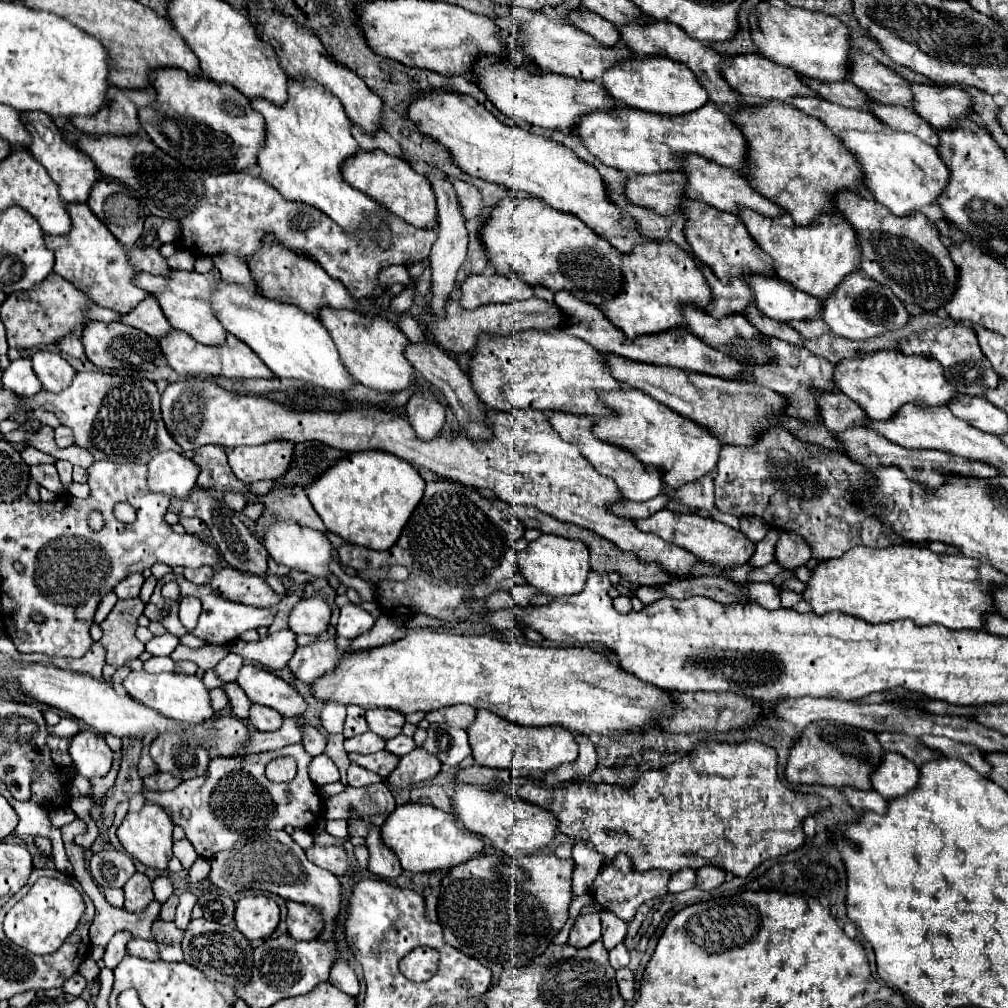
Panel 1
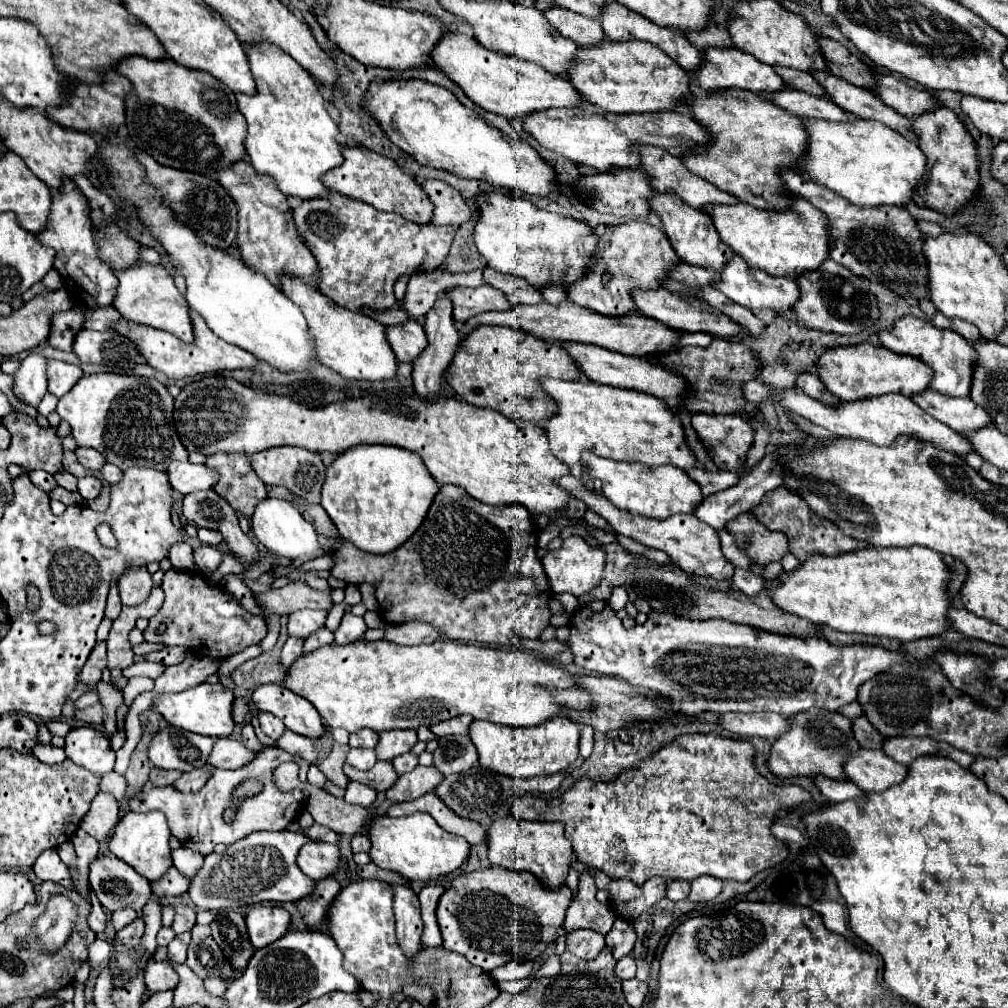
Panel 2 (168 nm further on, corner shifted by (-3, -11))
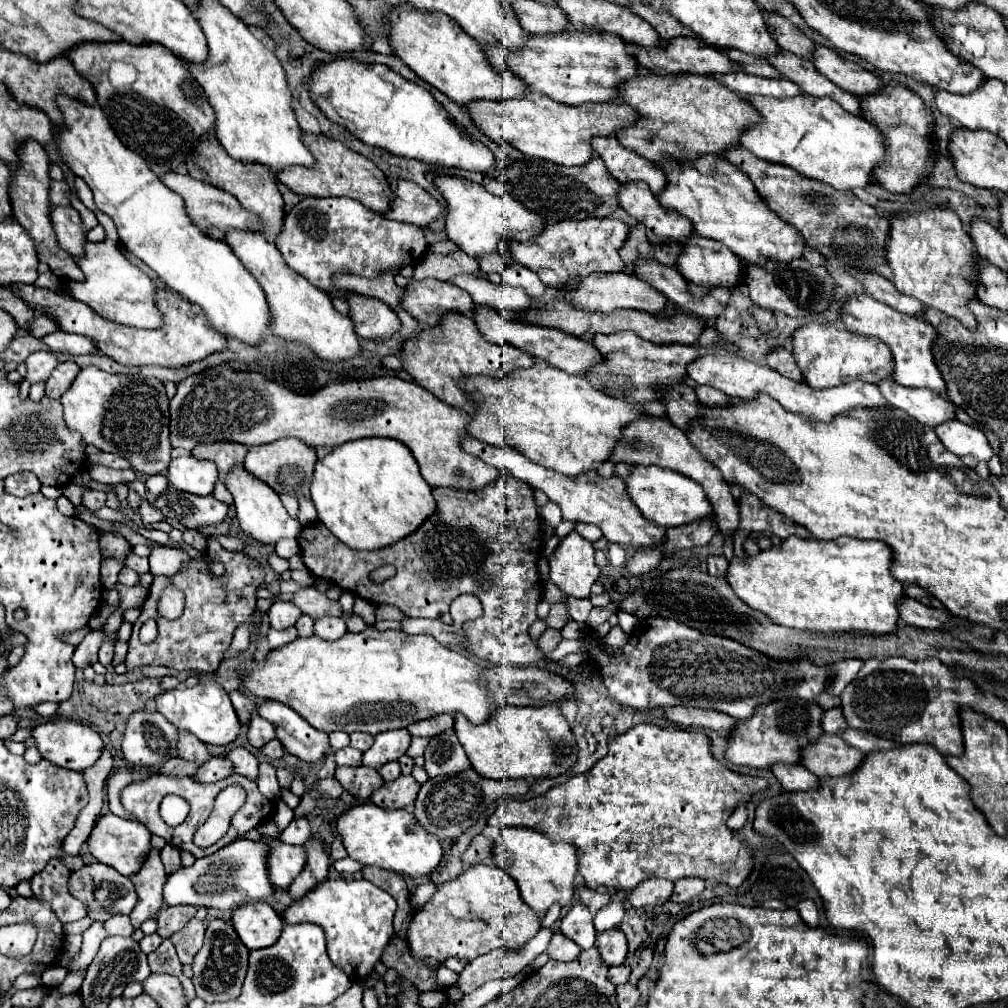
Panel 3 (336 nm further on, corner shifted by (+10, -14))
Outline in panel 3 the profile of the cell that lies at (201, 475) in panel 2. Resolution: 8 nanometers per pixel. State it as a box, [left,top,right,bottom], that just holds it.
[166,456,218,496]

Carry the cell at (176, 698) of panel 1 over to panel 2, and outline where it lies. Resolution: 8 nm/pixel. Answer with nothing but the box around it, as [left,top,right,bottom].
[153,683,235,737]

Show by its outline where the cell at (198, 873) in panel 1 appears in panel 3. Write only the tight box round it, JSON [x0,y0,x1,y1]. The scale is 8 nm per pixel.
[88,812,152,876]

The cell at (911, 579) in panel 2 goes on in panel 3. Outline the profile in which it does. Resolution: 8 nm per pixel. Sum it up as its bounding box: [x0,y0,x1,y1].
[726,536,904,636]

